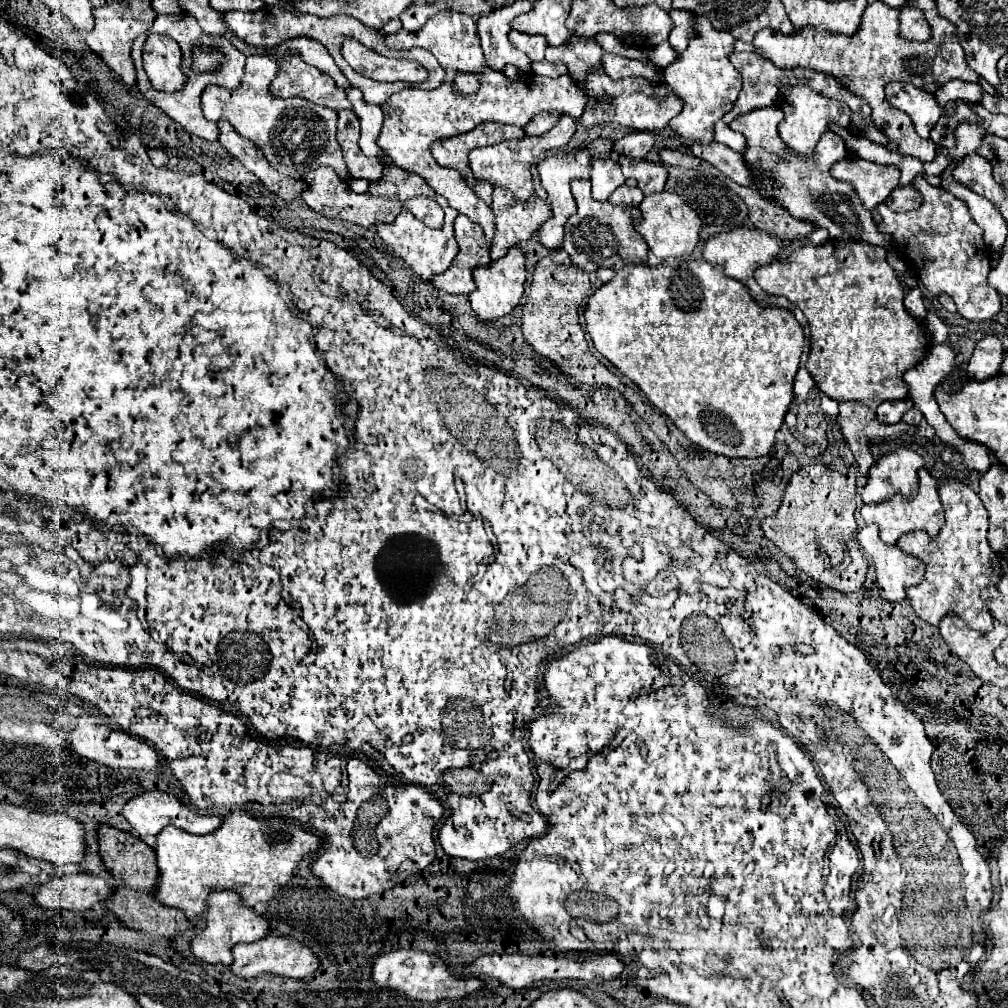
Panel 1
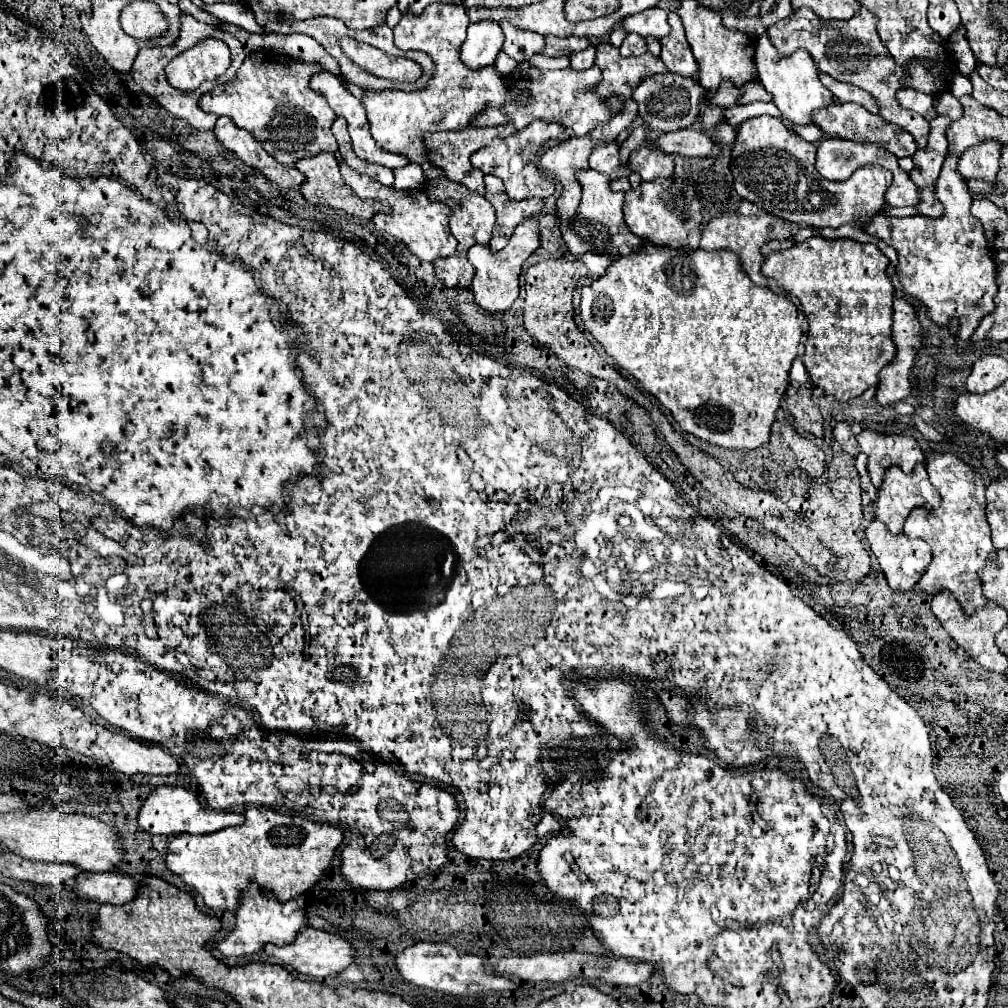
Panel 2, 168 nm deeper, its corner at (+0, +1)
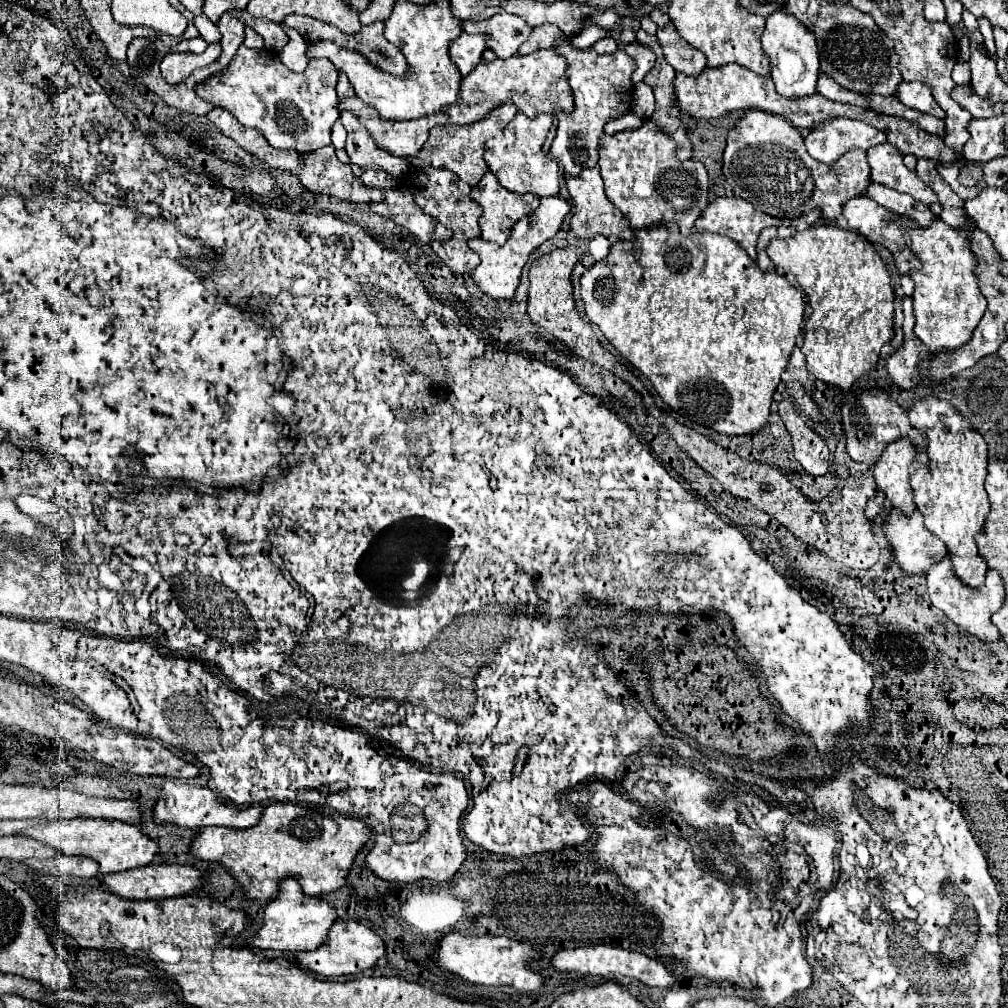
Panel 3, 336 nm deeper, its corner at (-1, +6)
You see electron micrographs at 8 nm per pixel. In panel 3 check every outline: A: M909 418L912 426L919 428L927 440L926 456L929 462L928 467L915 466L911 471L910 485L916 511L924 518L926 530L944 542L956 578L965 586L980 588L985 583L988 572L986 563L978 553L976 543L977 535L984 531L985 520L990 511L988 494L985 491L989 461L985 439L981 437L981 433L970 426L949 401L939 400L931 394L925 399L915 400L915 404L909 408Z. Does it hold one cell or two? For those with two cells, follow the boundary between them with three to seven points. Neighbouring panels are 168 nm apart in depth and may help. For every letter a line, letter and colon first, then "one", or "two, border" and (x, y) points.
A: one

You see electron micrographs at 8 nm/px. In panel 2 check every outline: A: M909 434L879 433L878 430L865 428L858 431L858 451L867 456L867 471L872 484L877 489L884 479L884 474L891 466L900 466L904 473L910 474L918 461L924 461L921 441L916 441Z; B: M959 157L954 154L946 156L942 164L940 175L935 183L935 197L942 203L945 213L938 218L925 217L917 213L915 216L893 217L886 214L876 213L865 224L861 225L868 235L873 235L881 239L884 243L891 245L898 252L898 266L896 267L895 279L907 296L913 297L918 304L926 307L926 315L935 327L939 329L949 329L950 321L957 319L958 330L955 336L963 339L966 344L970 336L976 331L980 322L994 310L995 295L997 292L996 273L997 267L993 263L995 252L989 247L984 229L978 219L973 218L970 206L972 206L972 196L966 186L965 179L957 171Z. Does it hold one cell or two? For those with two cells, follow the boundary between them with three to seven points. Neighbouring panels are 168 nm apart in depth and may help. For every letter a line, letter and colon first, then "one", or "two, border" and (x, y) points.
A: one
B: one

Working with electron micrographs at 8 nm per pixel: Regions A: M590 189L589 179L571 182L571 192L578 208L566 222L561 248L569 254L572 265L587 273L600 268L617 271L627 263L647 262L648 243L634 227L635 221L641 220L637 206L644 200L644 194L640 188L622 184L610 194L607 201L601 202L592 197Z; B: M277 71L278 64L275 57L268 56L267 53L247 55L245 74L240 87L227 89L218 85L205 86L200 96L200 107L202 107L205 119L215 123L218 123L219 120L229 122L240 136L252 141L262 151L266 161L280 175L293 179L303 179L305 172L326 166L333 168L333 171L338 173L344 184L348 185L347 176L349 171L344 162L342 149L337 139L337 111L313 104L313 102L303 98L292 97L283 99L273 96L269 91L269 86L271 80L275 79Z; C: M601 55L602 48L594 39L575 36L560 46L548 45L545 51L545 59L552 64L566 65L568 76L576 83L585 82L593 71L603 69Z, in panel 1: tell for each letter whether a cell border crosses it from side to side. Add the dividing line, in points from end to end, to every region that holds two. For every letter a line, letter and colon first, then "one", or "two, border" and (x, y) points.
A: two, border (606, 201), (616, 205), (634, 205), (636, 207)
B: one
C: one

